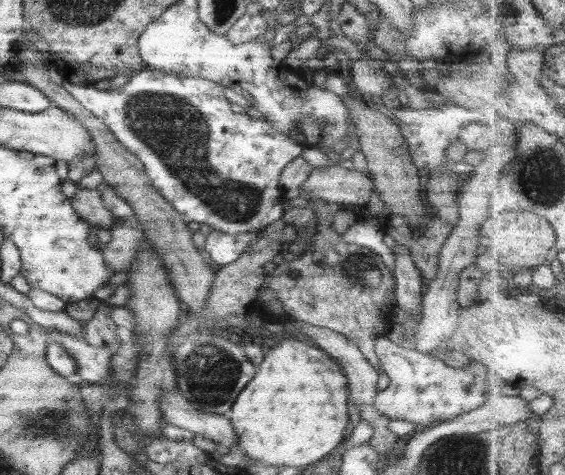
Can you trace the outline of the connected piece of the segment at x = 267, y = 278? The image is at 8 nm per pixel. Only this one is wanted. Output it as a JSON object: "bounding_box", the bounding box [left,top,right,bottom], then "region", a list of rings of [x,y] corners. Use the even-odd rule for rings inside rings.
{"bounding_box":[248,155,394,391],"region":[[[298,155],[282,167],[279,176],[281,194],[289,200],[293,196],[299,196],[301,194],[301,197],[309,202],[309,208],[316,215],[316,231],[312,237],[311,245],[296,259],[288,262],[281,262],[276,265],[272,273],[264,276],[262,285],[258,290],[258,292],[261,292],[260,298],[256,297],[248,310],[249,312],[260,313],[265,323],[271,322],[275,324],[275,318],[272,316],[270,310],[266,310],[266,306],[269,304],[270,300],[278,299],[282,304],[283,311],[287,315],[288,320],[294,319],[304,324],[310,324],[310,326],[326,328],[331,332],[336,332],[346,339],[353,341],[360,354],[362,354],[362,357],[377,371],[376,389],[377,391],[382,391],[388,385],[389,380],[387,376],[381,372],[379,362],[374,355],[372,347],[374,347],[373,341],[376,340],[377,337],[382,337],[382,335],[388,331],[389,326],[391,326],[387,321],[387,317],[390,315],[394,304],[392,304],[388,310],[383,310],[383,306],[385,306],[385,302],[389,300],[389,296],[393,294],[393,278],[391,272],[377,254],[366,250],[366,248],[360,248],[360,246],[346,244],[341,239],[340,235],[331,227],[330,221],[331,218],[333,218],[331,215],[333,212],[324,201],[319,201],[311,197],[308,193],[303,193],[303,190],[299,186],[302,186],[302,183],[306,180],[308,173],[312,169],[313,166],[306,163],[306,161]]]}

